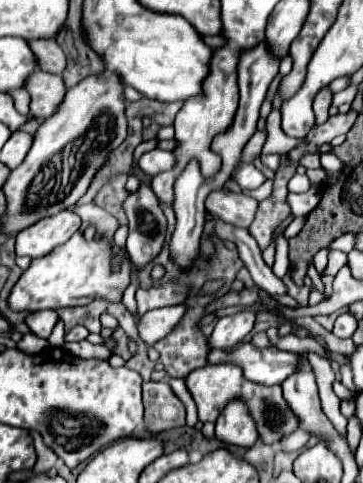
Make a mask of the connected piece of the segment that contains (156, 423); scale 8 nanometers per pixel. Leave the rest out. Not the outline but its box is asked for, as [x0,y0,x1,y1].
[142,380,186,436]

